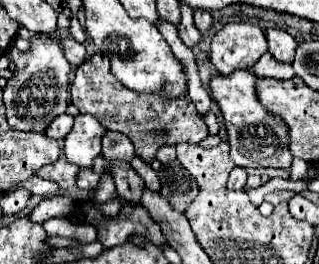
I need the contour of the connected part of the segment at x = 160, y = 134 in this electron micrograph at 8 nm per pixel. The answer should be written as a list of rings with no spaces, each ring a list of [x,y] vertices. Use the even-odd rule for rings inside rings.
[[[93,55],[81,63],[71,83],[71,103],[81,111],[95,115],[105,129],[121,131],[135,143],[135,153],[147,163],[153,159],[153,147],[165,143],[201,143],[209,131],[205,121],[195,111],[189,95],[183,99],[159,99],[159,95],[139,95],[111,75],[111,63],[105,55]]]

